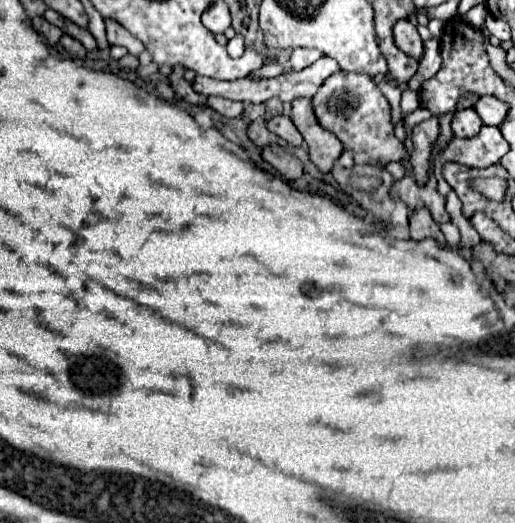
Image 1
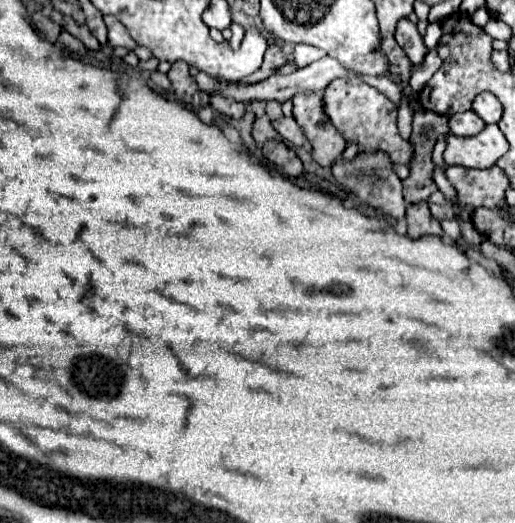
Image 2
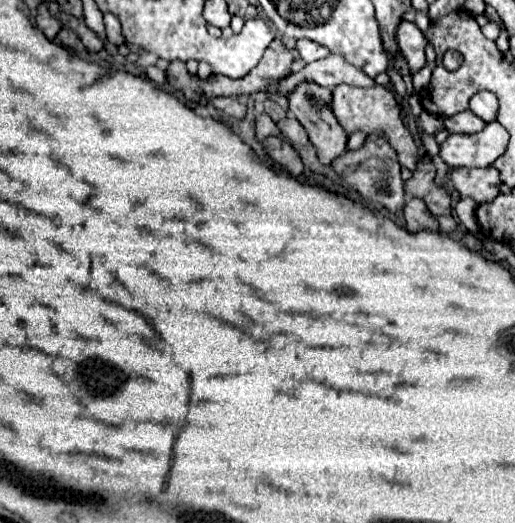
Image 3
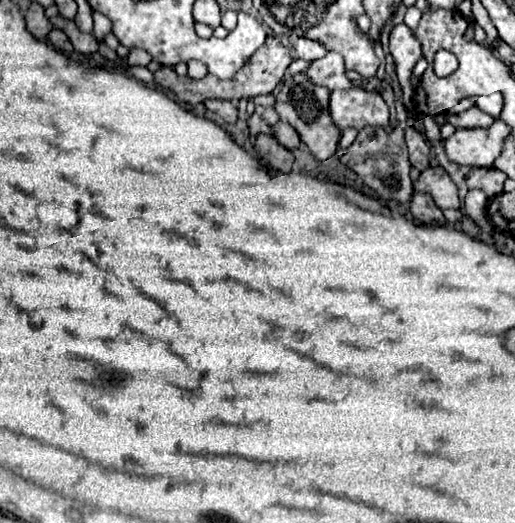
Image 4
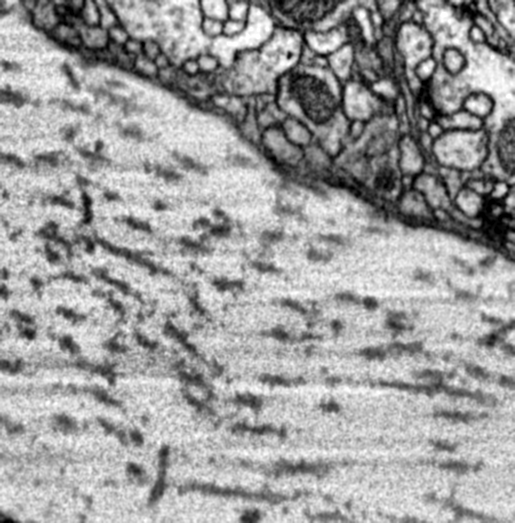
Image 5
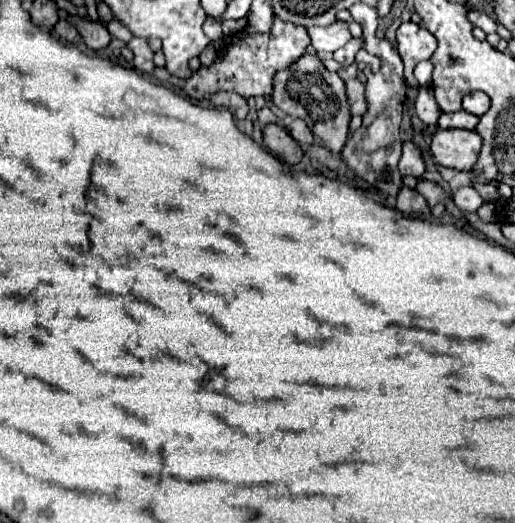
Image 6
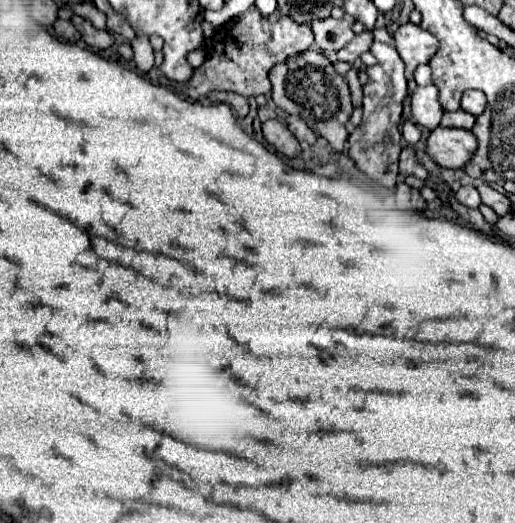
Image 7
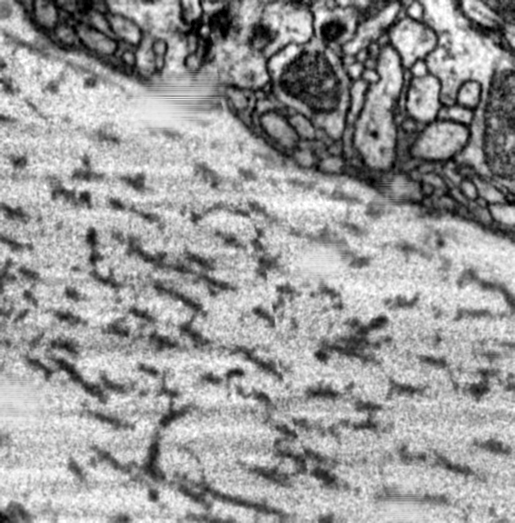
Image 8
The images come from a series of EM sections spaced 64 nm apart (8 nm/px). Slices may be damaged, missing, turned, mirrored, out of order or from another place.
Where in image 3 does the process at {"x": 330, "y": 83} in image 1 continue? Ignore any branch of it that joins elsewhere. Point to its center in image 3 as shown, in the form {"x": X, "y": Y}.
{"x": 372, "y": 110}

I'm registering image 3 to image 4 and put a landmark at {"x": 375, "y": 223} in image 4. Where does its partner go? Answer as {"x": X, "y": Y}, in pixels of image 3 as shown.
{"x": 367, "y": 226}

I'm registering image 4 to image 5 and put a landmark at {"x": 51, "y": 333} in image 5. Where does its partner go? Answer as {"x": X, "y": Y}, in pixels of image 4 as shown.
{"x": 59, "y": 330}

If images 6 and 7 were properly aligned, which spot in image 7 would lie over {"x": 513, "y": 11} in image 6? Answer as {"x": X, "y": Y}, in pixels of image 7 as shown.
{"x": 513, "y": 11}

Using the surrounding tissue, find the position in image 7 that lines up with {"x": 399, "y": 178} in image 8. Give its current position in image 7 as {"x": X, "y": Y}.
{"x": 400, "y": 184}

